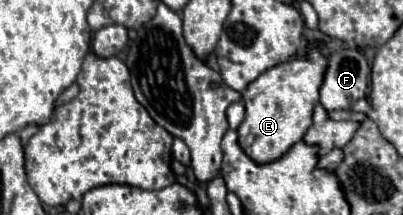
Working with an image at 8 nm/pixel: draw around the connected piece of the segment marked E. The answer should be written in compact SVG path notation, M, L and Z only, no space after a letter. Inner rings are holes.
M315 44L315 48L303 58L277 64L257 78L257 86L255 82L247 86L243 92L245 120L241 122L237 134L239 144L253 162L269 164L281 158L293 144L303 140L307 128L313 122L313 106L319 100L325 64L327 58L321 54L319 44Z

